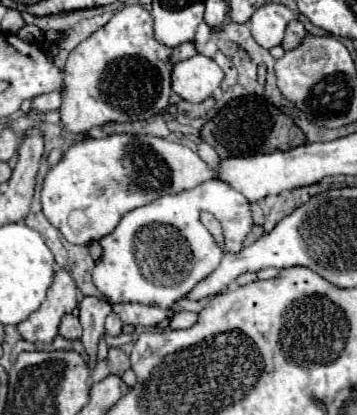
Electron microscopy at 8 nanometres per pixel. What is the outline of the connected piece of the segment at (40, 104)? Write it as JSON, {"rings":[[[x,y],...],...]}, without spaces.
{"rings":[[[53,91],[47,95],[37,95],[31,99],[31,109],[35,113],[49,113],[49,111],[57,111],[61,103],[61,93]]]}

